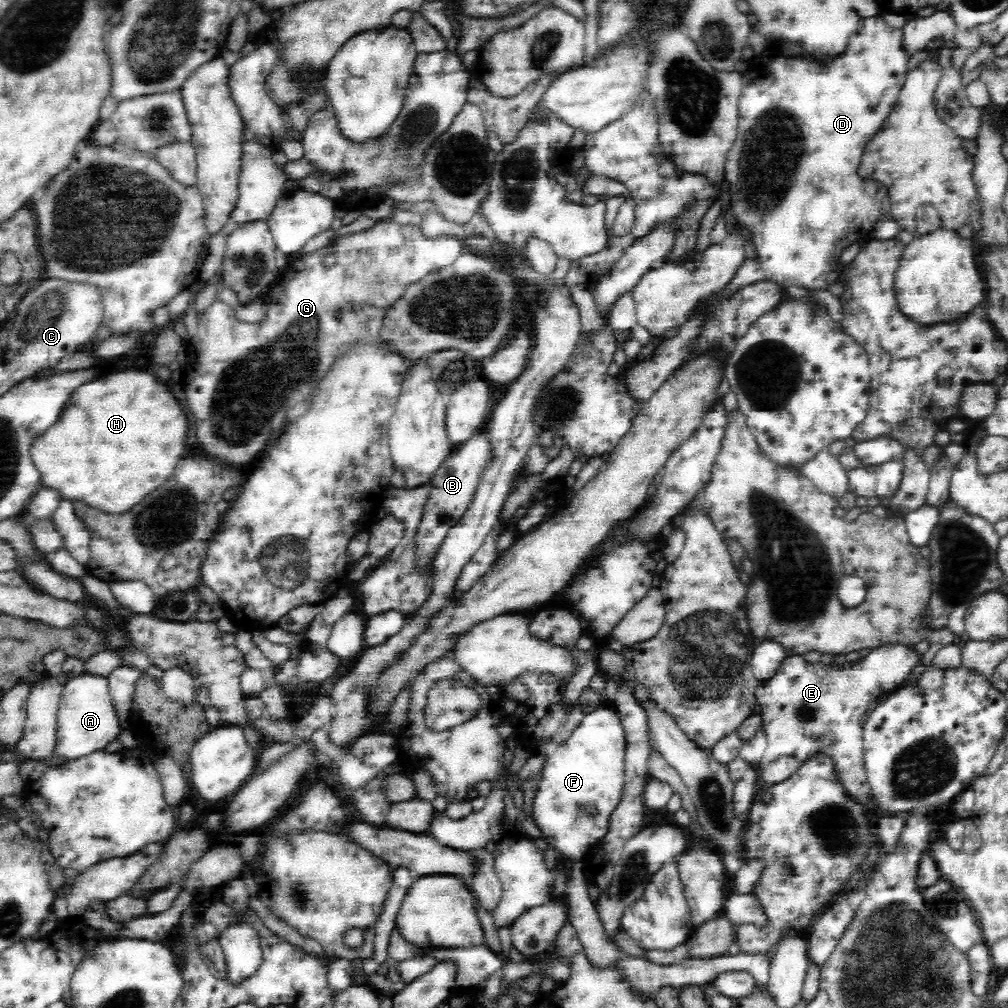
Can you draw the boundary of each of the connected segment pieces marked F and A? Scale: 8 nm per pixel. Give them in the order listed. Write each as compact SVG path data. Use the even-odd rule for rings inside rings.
M600 706L584 716L582 723L572 736L557 745L542 767L542 781L536 796L534 819L554 845L563 860L569 864L582 864L584 854L610 830L610 818L622 802L626 780L626 733L619 714L609 706ZM592 801L598 807L598 814L577 822L576 804Z
M84 674L78 677L63 679L63 690L59 700L57 715L56 752L54 757L77 759L92 751L104 750L120 734L118 717L109 694L107 678Z

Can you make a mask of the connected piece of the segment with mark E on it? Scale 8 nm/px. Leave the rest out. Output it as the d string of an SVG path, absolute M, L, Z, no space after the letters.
M900 641L888 642L878 648L870 650L868 656L860 660L841 666L834 664L825 665L821 662L809 664L804 656L787 657L773 678L760 682L755 691L757 713L763 721L763 731L767 738L767 747L763 757L755 765L762 772L776 758L790 756L798 763L804 763L814 756L827 756L833 762L833 774L838 779L838 785L848 797L856 802L870 805L870 788L868 779L865 778L863 763L863 725L864 715L872 704L876 704L877 697L881 694L891 695L904 688L912 668L919 666L921 658L916 654L915 648Z

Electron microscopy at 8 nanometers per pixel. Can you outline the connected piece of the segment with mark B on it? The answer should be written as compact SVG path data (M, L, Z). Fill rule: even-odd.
M487 433L472 436L463 445L456 446L453 453L450 453L440 468L432 475L429 484L432 490L427 494L426 502L422 507L422 516L416 527L414 535L415 547L413 548L413 568L432 578L434 574L434 560L438 548L442 544L448 531L460 520L461 514L468 508L468 503L472 500L477 478L490 458L490 442Z

